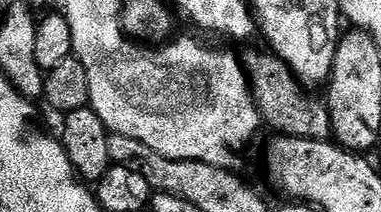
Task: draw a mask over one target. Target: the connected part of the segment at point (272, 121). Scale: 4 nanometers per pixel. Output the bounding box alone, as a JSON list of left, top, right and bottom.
[242,50,332,142]

